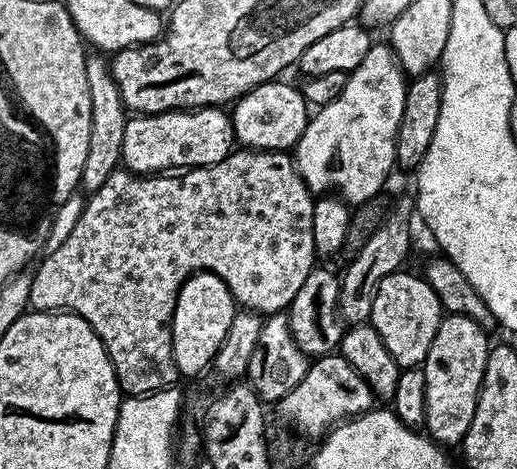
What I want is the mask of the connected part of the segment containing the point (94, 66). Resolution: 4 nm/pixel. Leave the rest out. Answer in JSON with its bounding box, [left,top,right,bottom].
[81,55,129,194]

